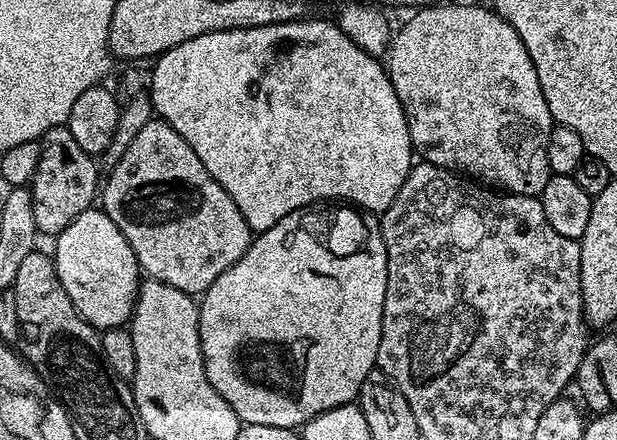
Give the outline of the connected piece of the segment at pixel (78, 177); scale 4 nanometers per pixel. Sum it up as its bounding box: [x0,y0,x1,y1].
[30,126,97,237]

